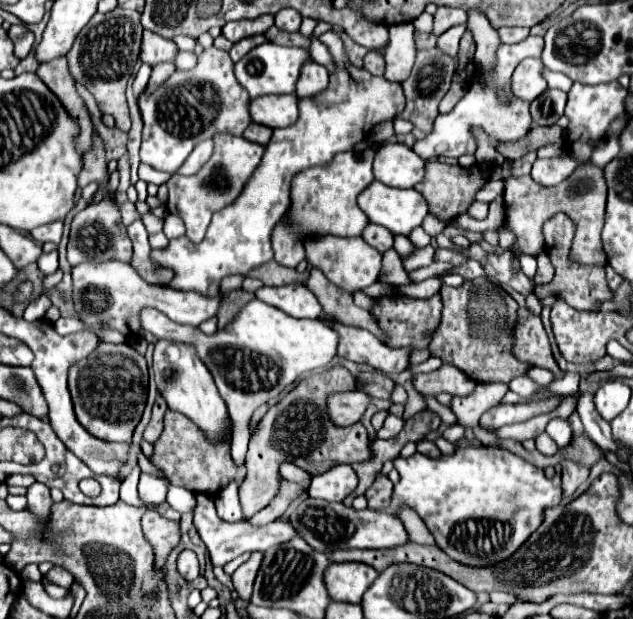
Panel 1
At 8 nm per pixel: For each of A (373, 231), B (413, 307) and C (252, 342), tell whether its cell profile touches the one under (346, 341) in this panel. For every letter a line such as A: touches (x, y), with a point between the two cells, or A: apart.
A: apart
B: touches (396, 347)
C: touches (337, 335)

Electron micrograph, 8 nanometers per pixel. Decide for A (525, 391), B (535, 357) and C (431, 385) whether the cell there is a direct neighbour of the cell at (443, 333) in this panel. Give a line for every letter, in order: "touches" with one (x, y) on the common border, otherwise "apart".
A: touches (515, 377)
B: touches (513, 327)
C: touches (462, 371)

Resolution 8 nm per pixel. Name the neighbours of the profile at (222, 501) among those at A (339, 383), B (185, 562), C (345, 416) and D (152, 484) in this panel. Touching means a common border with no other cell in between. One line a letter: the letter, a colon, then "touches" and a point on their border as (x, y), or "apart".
A: touches (239, 503)
B: apart
C: apart
D: apart

